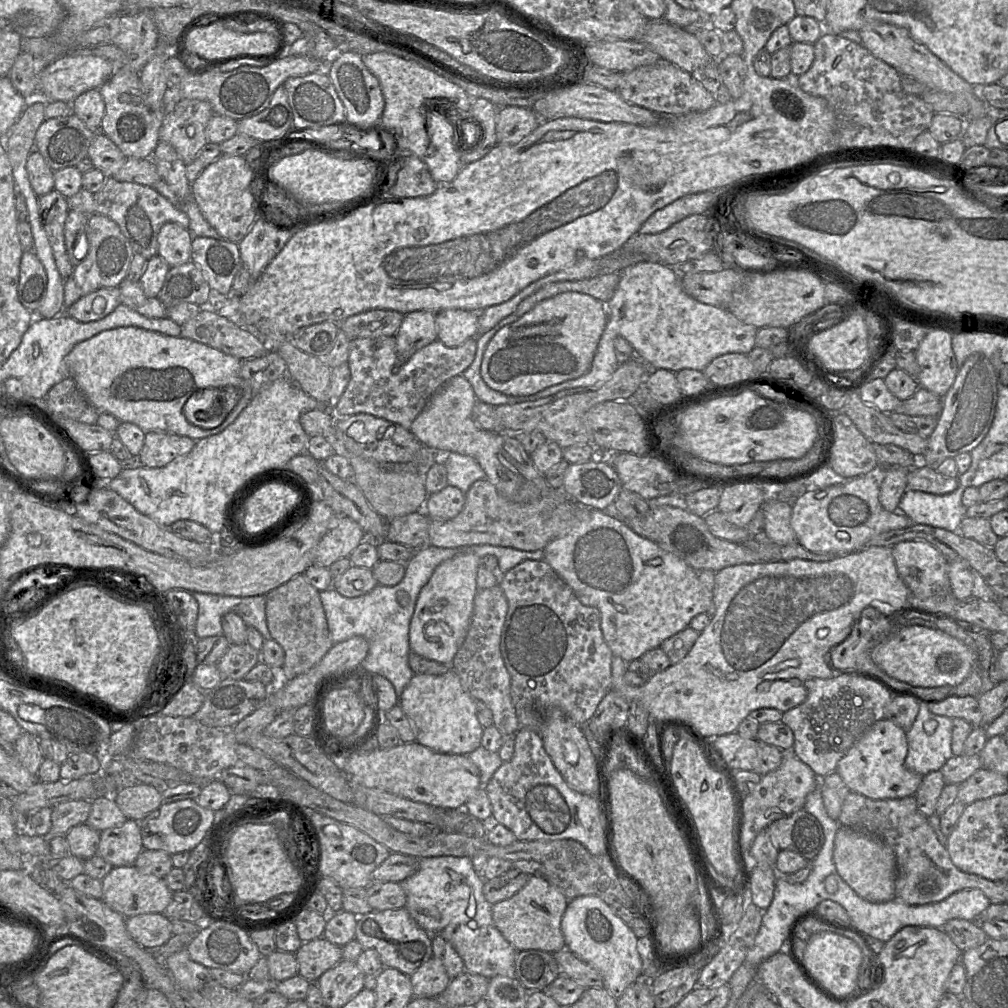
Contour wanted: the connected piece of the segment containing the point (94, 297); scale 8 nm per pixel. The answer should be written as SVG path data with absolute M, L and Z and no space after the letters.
M118 287L102 288L81 296L74 304L65 309L71 318L88 323L103 319L121 304Z

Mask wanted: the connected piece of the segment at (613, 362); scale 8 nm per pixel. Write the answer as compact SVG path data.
M640 262L623 269L617 288L606 307L606 327L591 367L581 377L547 387L529 396L509 396L491 389L480 375L483 355L494 335L519 318L514 313L502 319L483 335L475 337L475 358L461 375L471 384L478 401L496 407L534 401L561 390L588 387L608 380L620 365L620 354L614 347L617 335L627 340L634 349L634 357L642 360L651 369L666 369L675 373L686 368L703 371L718 356L728 353L748 354L756 346L757 327L742 322L725 307L704 304L687 295L682 289L682 276L677 270L663 263Z

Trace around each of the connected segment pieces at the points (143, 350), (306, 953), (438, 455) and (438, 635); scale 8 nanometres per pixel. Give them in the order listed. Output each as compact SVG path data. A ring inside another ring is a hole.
M119 327L102 331L76 344L65 357L68 375L99 413L108 413L119 422L132 423L144 432L173 433L195 441L222 432L237 419L254 397L250 385L241 377L241 364L240 359L194 340L182 336L166 336L136 327ZM225 386L239 389L240 400L219 426L204 428L186 419L183 408L192 394L207 388Z
M323 936L303 942L295 956L298 974L310 982L316 982L324 972L343 959L342 947L331 943Z
M435 449L435 463L446 467L447 484L459 488L464 494L474 482L486 478L484 470L470 456Z
M459 553L439 564L421 589L410 622L410 650L424 658L450 665L465 640L478 590L477 571L481 558L473 553Z

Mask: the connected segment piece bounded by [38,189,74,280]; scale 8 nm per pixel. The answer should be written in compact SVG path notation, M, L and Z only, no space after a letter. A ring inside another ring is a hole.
M54 189L38 199L41 223L50 242L56 267L65 280L72 277L74 270L64 241L64 224L69 212L67 199Z

